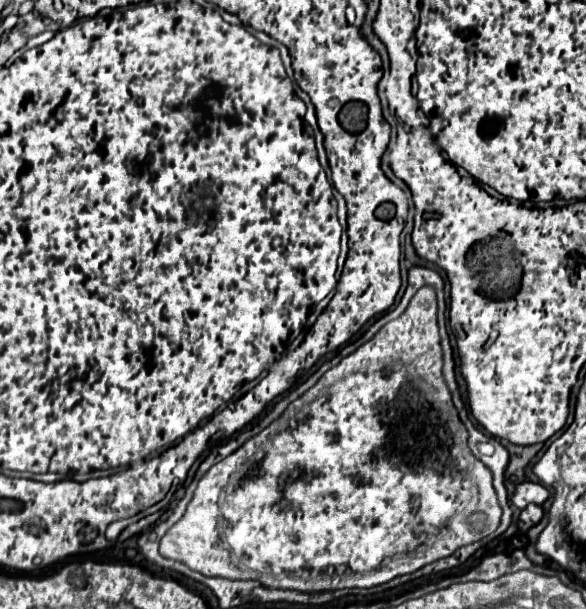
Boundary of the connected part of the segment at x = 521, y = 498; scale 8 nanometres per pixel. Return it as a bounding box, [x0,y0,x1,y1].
[512,482,550,510]

